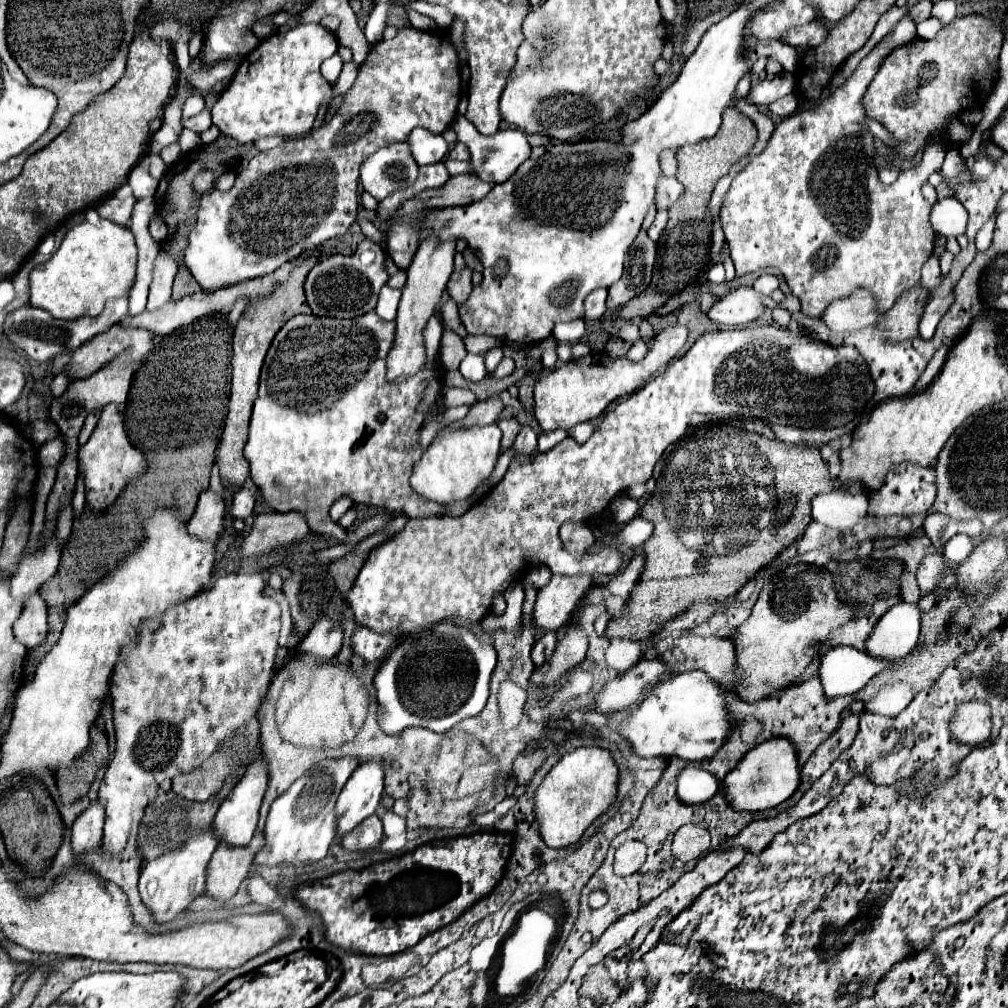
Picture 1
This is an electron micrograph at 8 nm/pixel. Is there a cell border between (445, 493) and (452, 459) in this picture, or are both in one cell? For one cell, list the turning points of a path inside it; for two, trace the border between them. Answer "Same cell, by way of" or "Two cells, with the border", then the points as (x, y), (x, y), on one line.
Same cell, by way of (447, 474)

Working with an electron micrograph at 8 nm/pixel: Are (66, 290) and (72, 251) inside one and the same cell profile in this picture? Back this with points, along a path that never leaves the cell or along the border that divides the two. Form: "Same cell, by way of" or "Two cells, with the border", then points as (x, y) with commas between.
Same cell, by way of (77, 271)

